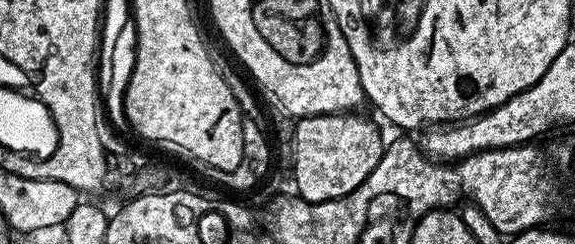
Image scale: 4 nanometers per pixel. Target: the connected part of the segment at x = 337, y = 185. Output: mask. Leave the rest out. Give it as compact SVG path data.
M356 111L346 113L323 113L313 117L301 117L295 122L296 134L292 137L292 173L296 176L295 192L304 201L322 203L330 199L338 199L350 195L378 167L378 159L382 159L385 138L380 138L380 129L368 117L359 117Z

